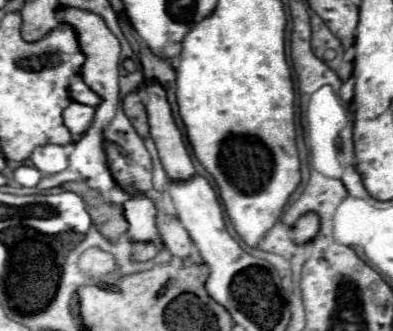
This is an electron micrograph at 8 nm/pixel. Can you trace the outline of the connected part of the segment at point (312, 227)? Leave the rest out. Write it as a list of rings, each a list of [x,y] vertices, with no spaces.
[[[304,214],[304,216],[292,226],[292,230],[294,230],[294,242],[296,242],[296,244],[310,242],[310,240],[316,236],[318,228],[320,228],[318,216],[316,216],[316,214]]]

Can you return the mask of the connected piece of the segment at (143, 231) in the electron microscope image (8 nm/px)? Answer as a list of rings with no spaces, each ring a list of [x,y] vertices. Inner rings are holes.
[[[142,194],[132,196],[128,202],[122,204],[128,220],[128,238],[132,242],[154,242],[158,240],[156,230],[156,208],[150,198],[142,198]]]

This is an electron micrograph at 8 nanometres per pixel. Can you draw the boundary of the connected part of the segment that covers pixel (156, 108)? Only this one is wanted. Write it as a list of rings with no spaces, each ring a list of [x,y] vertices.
[[[156,80],[148,84],[146,112],[148,112],[150,136],[156,142],[158,156],[164,164],[168,178],[172,180],[192,178],[196,174],[192,160],[182,142],[182,134],[174,122],[174,116],[166,98],[166,90]]]

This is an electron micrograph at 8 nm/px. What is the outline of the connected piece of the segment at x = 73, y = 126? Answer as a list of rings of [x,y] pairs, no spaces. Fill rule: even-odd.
[[[70,102],[70,106],[64,110],[62,116],[74,138],[80,138],[90,128],[90,124],[94,120],[94,112],[96,112],[96,108],[92,108],[92,106]]]

